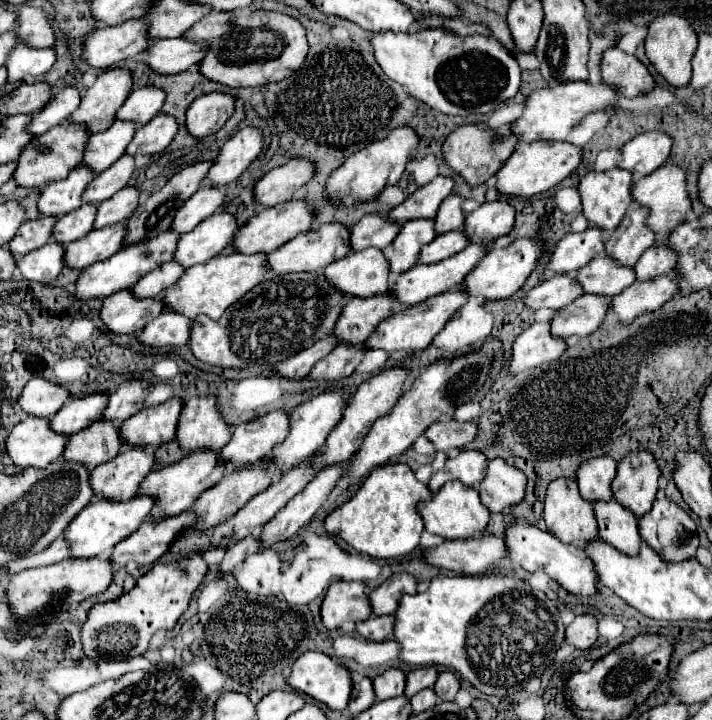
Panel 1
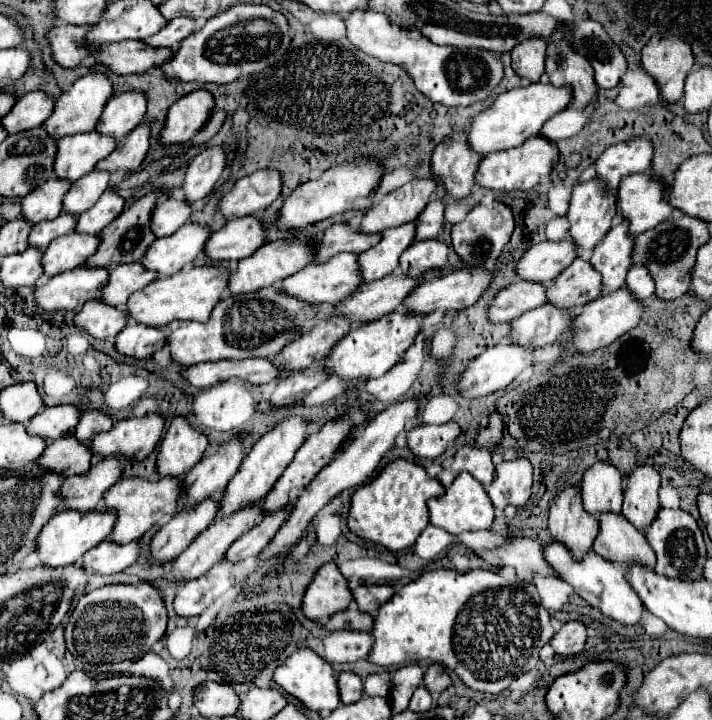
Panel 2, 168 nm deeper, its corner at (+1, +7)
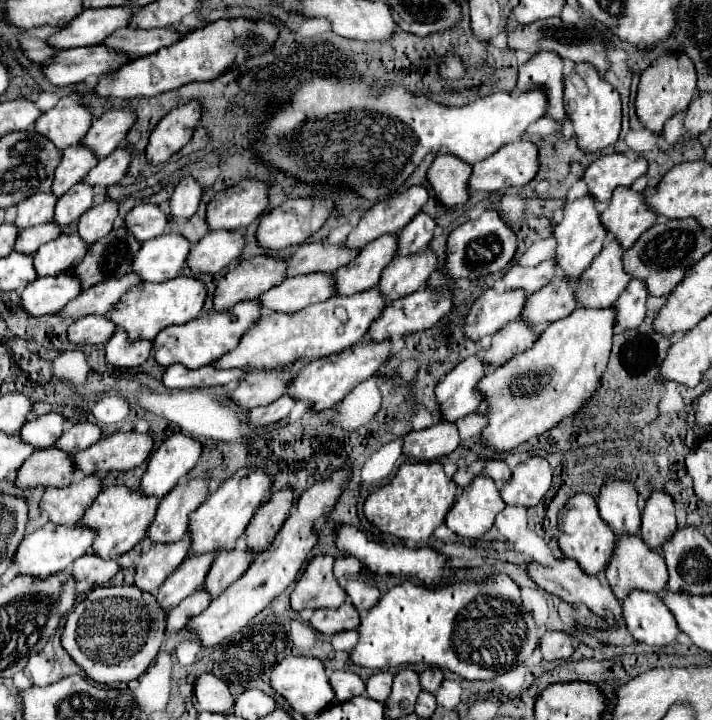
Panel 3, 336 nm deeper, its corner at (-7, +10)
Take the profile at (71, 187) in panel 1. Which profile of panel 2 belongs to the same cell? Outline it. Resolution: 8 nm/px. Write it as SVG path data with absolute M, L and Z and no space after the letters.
M58 177L44 181L22 199L22 217L32 223L56 219L62 211L62 197L66 195L66 189L70 189L70 181L58 181Z

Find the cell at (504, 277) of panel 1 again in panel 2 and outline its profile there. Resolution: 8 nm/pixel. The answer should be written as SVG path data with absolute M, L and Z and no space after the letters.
M486 267L458 269L458 271L452 271L448 275L436 277L432 281L424 281L418 289L414 289L406 297L406 307L408 307L408 311L414 311L414 313L432 313L436 309L460 311L460 309L466 309L466 307L474 305L486 293L486 289L490 287L492 279L494 279L494 273L488 271Z

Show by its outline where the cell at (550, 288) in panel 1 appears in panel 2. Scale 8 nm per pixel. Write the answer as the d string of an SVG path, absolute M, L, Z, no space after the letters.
M516 281L502 289L490 305L490 321L504 323L512 321L526 313L526 309L534 309L546 303L548 285L538 285L534 281Z

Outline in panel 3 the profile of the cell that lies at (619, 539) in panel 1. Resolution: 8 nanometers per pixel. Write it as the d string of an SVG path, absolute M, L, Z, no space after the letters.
M624 534L624 538L622 536L618 538L614 556L610 558L610 564L606 568L606 578L608 578L608 584L614 592L614 596L622 602L626 598L626 594L630 594L630 590L646 590L646 592L654 592L654 594L662 592L668 582L668 572L666 572L666 562L664 562L662 554L648 550L640 536Z

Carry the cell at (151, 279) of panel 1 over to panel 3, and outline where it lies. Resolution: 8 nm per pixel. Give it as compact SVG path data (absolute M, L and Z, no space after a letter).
M130 272L118 278L110 278L100 282L98 286L92 286L90 290L82 292L78 298L74 298L72 302L66 304L64 310L58 312L60 318L82 318L88 314L106 314L110 312L110 308L114 306L114 302L118 302L118 298L134 284L140 284L142 280Z

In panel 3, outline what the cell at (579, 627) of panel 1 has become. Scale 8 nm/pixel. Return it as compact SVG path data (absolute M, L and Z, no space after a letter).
M546 632L542 636L542 642L538 642L538 650L542 652L542 658L552 662L552 660L560 660L560 658L568 658L574 652L572 646L572 636L566 632Z

